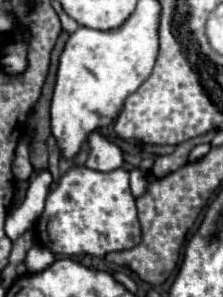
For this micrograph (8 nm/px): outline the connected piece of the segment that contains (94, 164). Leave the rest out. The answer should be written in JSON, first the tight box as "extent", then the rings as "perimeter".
{"extent":[87,132,123,172],"perimeter":[[[93,132],[89,136],[89,148],[91,154],[87,158],[87,166],[97,172],[111,172],[123,166],[123,152],[119,146],[109,142],[99,132]]]}

